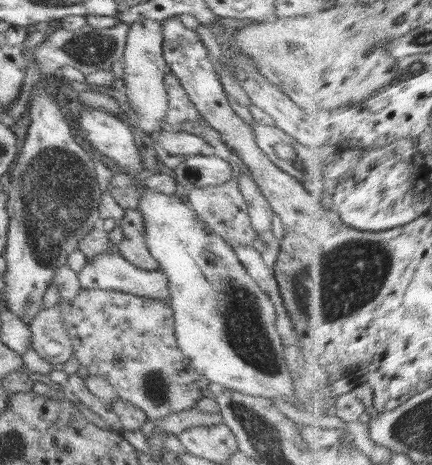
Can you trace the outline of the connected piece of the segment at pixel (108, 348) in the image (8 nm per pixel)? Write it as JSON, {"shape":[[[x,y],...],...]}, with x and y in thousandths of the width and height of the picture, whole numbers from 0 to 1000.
{"shape":[[[190,615],[185,617],[185,626],[181,626],[181,634],[176,634],[176,643],[153,647],[153,643],[141,639],[132,654],[134,662],[139,662],[139,675],[144,675],[144,692],[148,692],[153,718],[162,723],[162,735],[167,735],[169,768],[181,774],[188,787],[194,787],[194,791],[204,796],[208,809],[236,809],[241,817],[250,817],[252,826],[262,830],[271,856],[301,865],[301,869],[310,869],[310,873],[331,882],[343,903],[356,908],[398,888],[435,882],[451,873],[458,860],[470,854],[468,839],[484,839],[481,830],[486,817],[468,809],[468,804],[458,804],[458,800],[444,791],[444,783],[428,770],[410,740],[403,710],[403,671],[394,654],[384,654],[380,647],[370,647],[370,643],[333,639],[333,634],[324,639],[324,634],[292,630],[292,626],[201,622]]]}

